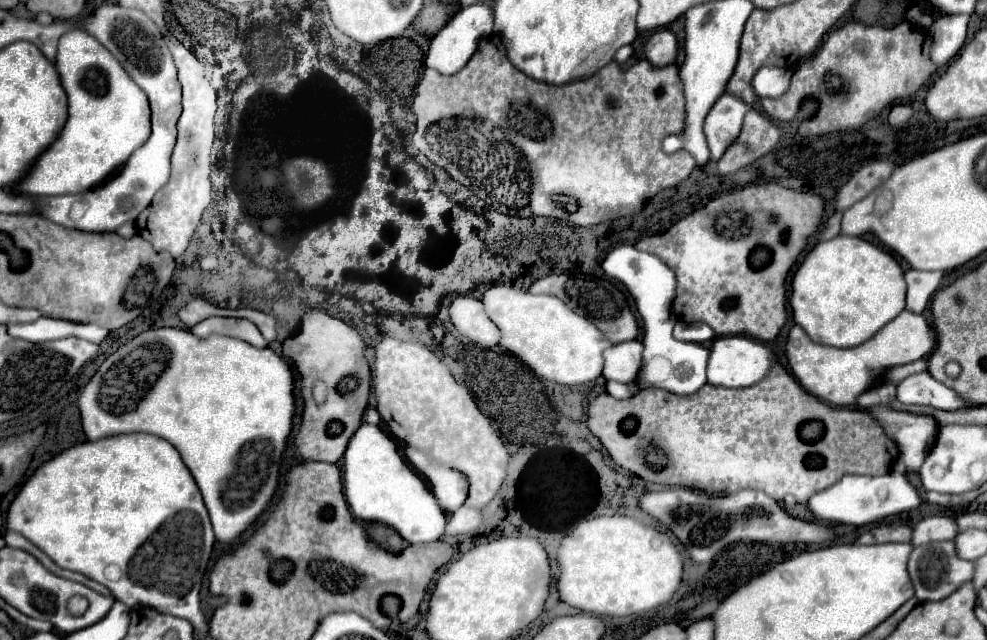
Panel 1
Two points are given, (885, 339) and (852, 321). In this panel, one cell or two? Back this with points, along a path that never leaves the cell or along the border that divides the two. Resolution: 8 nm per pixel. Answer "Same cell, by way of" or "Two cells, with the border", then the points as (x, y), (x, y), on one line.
Two cells, with the border (798, 325), (818, 344), (833, 346), (834, 348), (853, 348), (870, 340), (872, 336), (875, 336), (888, 322), (894, 320), (905, 309)

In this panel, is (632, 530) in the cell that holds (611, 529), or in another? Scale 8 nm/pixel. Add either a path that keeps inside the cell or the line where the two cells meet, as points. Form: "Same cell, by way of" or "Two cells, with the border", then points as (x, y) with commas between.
Same cell, by way of (621, 527)

